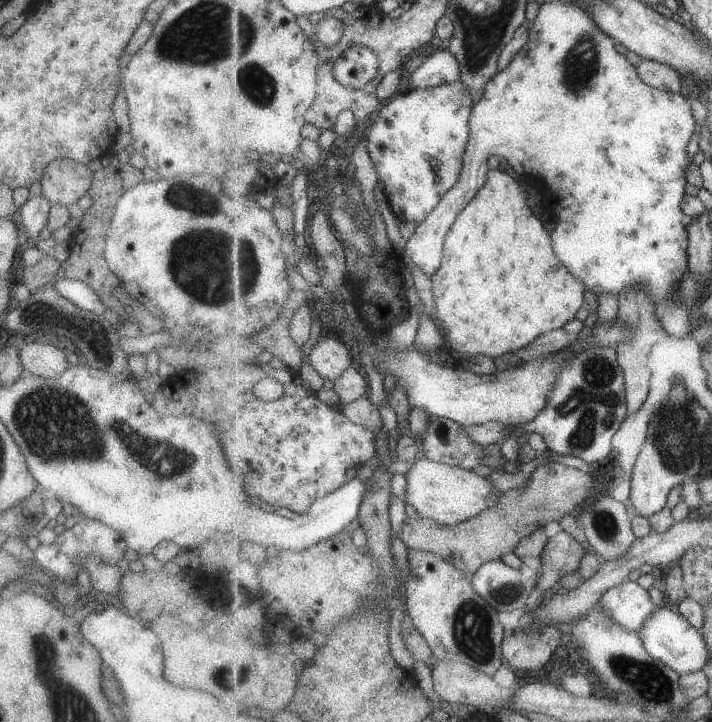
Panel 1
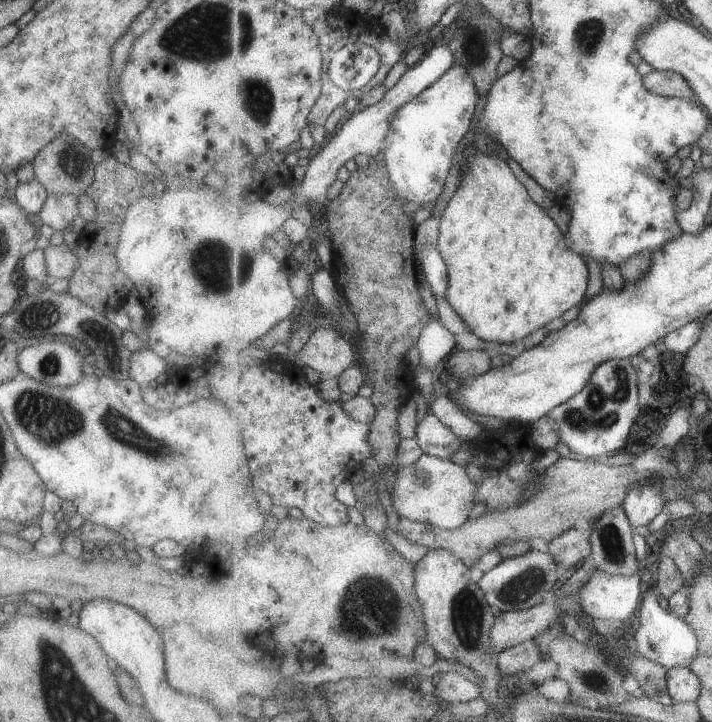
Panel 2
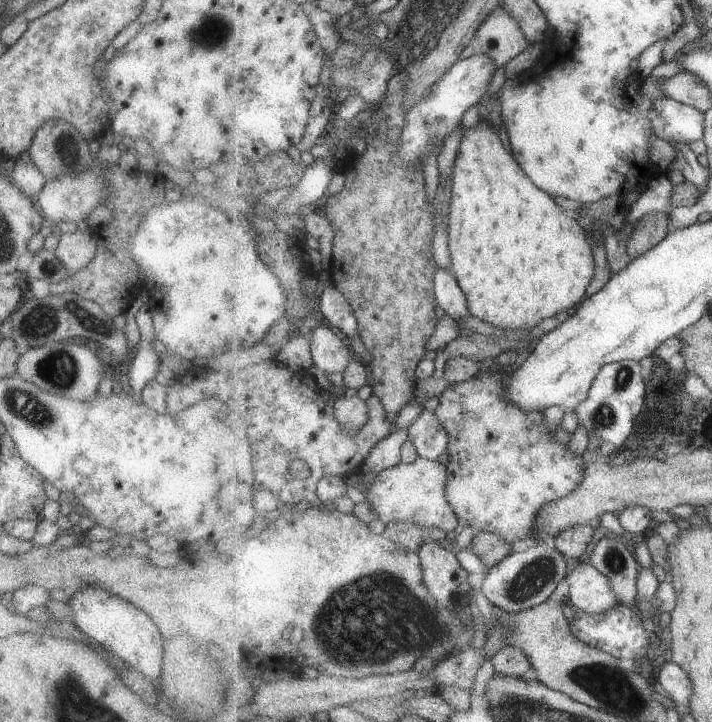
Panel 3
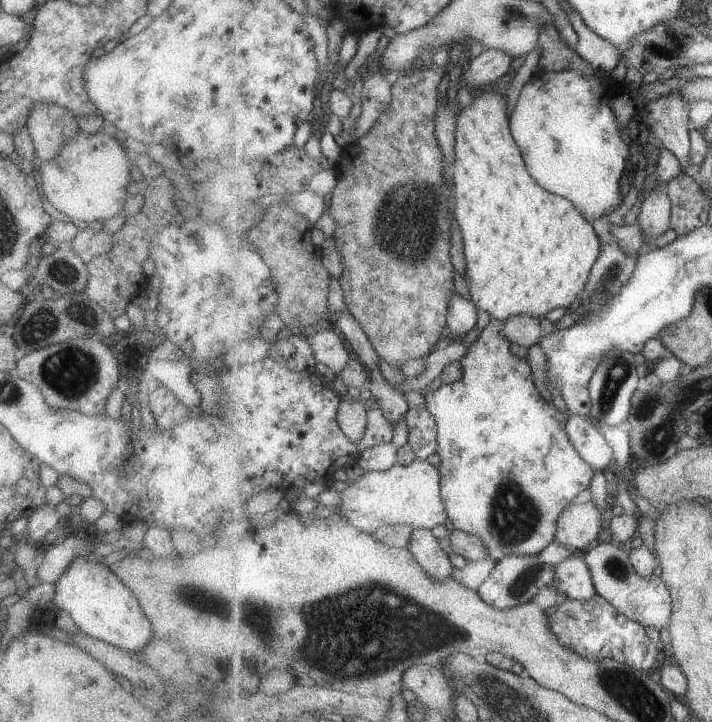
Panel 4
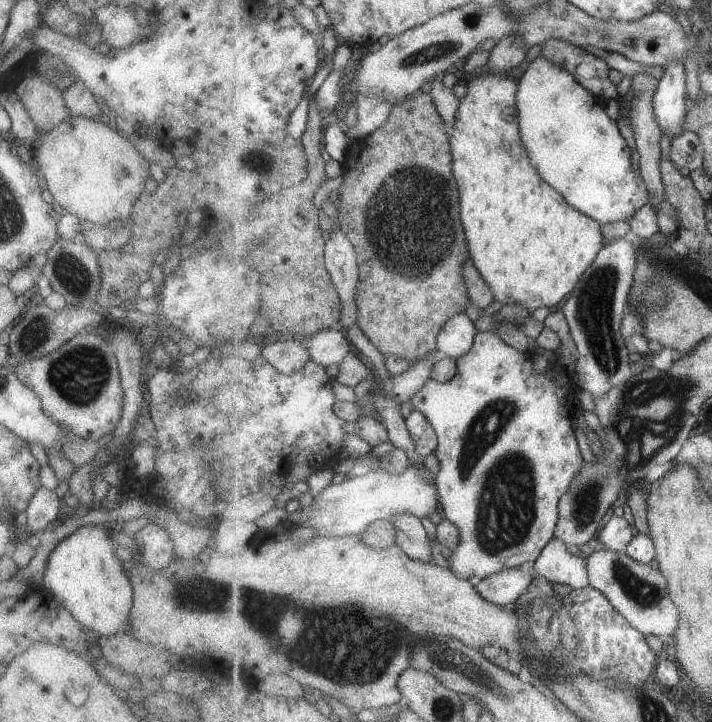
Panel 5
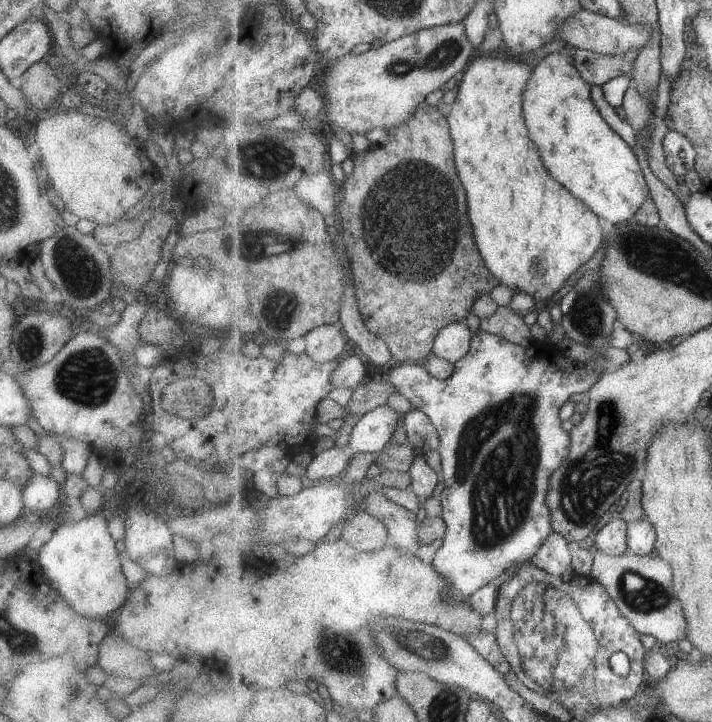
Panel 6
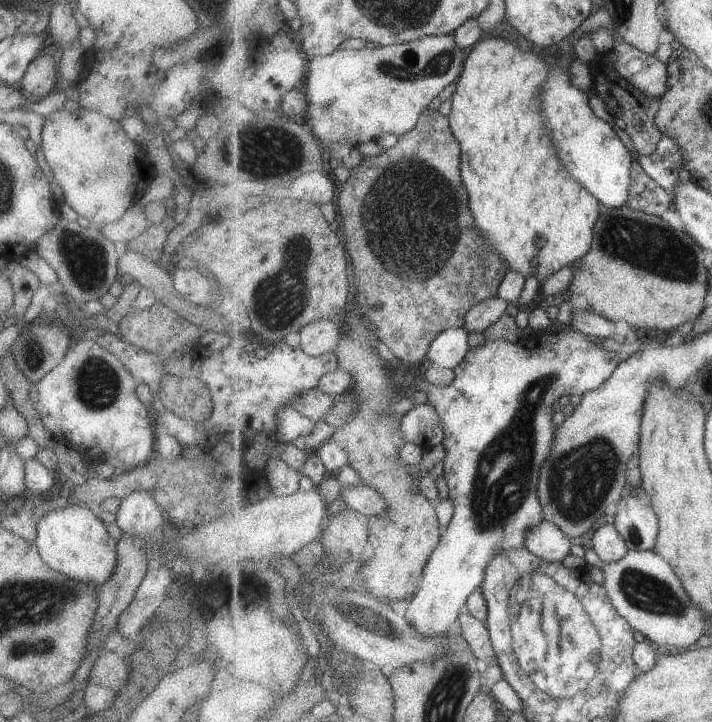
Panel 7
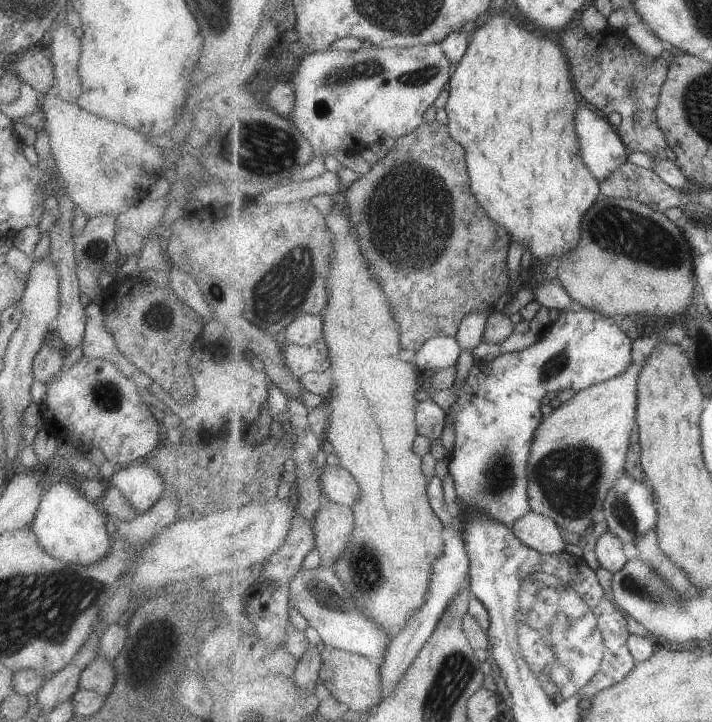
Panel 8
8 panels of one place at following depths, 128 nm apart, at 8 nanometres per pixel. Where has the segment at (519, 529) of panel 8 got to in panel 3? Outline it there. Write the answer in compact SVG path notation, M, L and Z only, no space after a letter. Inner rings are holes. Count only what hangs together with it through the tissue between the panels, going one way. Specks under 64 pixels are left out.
M587 558L569 572L566 581L569 585L569 603L575 609L589 614L603 614L622 604L611 586L611 580L603 576Z

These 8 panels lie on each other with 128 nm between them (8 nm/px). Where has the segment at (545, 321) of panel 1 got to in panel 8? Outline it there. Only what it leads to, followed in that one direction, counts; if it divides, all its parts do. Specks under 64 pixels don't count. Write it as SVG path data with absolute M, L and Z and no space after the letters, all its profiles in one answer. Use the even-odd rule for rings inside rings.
M502 10L489 17L484 23L485 26L477 32L471 33L471 38L465 56L458 63L457 70L453 72L449 80L449 98L445 110L449 114L449 130L459 144L465 146L467 150L467 160L469 160L469 172L471 172L471 192L475 192L479 204L485 208L485 212L503 228L507 228L515 242L519 242L523 248L527 248L533 260L548 261L563 252L573 250L581 242L581 220L587 214L587 210L601 198L600 182L596 180L593 172L585 166L583 156L579 152L579 142L577 141L577 130L575 130L575 114L582 107L583 103L577 102L575 94L576 86L573 86L574 77L570 61L564 48L560 44L551 42L549 38L541 36L540 29L532 29L527 23L518 24L513 15L508 11Z

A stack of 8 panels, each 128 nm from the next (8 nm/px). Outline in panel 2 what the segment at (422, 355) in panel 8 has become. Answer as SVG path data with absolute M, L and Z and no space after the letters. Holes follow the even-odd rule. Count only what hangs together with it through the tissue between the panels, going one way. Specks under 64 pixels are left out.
M427 244L421 250L417 250L415 258L421 264L422 279L430 285L433 294L446 299L450 287L449 270L438 245Z

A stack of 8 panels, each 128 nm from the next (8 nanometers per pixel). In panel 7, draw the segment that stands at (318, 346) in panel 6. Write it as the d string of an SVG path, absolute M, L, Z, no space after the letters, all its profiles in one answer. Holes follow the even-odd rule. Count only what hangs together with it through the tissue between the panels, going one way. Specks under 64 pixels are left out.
M315 320L299 330L300 347L312 357L335 351L341 340L341 325L336 320Z

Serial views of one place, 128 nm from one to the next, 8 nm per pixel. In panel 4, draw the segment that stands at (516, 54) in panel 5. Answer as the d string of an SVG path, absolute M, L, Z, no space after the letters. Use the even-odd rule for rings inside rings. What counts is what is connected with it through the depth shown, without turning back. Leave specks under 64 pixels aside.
M485 49L478 57L475 57L465 66L465 83L468 88L483 90L483 86L493 85L495 80L505 76L509 72L512 60L509 54L501 50Z

